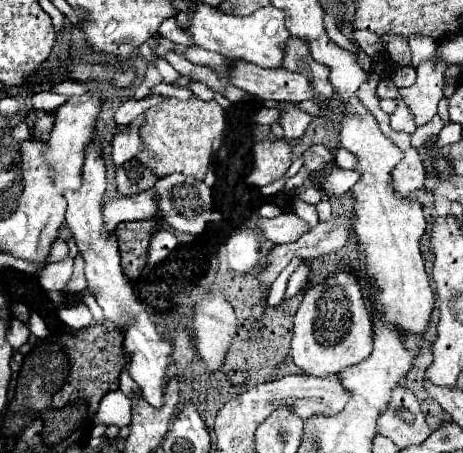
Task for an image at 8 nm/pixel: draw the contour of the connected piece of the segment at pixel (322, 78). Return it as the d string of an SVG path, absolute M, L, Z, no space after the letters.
M289 37L289 43L285 43L285 69L297 71L305 75L321 93L323 97L331 95L333 97L333 87L329 87L329 67L321 67L311 55L309 47L305 47L305 39L293 39Z

